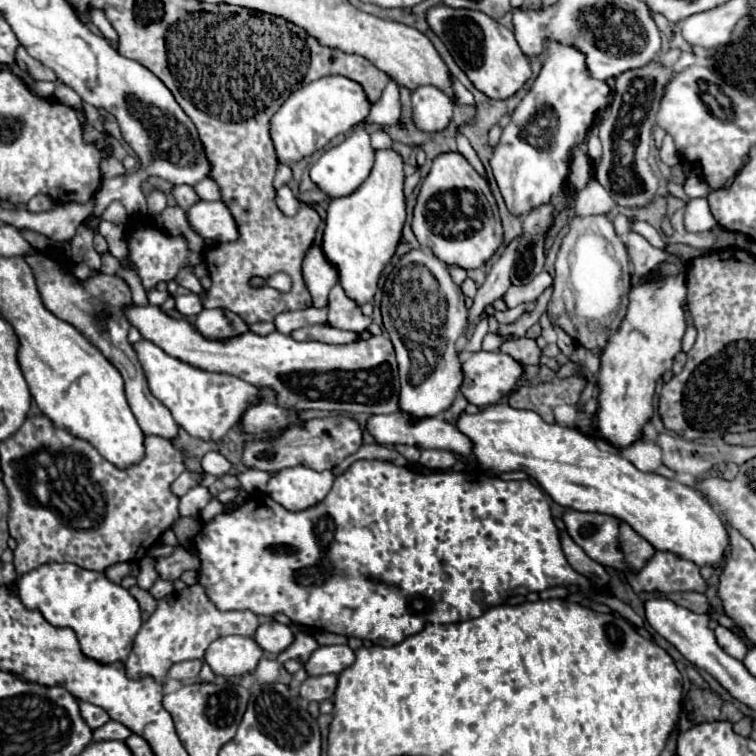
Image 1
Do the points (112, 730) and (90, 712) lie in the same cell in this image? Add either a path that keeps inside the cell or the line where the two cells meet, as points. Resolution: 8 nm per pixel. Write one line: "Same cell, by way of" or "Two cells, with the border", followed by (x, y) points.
Two cells, with the border (93, 731), (100, 729), (101, 727), (103, 727), (103, 725), (105, 725), (105, 723), (108, 723), (111, 720)

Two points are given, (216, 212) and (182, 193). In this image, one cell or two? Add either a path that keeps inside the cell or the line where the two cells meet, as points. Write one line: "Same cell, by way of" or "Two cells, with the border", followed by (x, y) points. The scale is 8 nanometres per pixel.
Two cells, with the border (184, 210), (189, 210), (189, 207), (192, 207), (197, 201), (200, 201), (200, 199)

